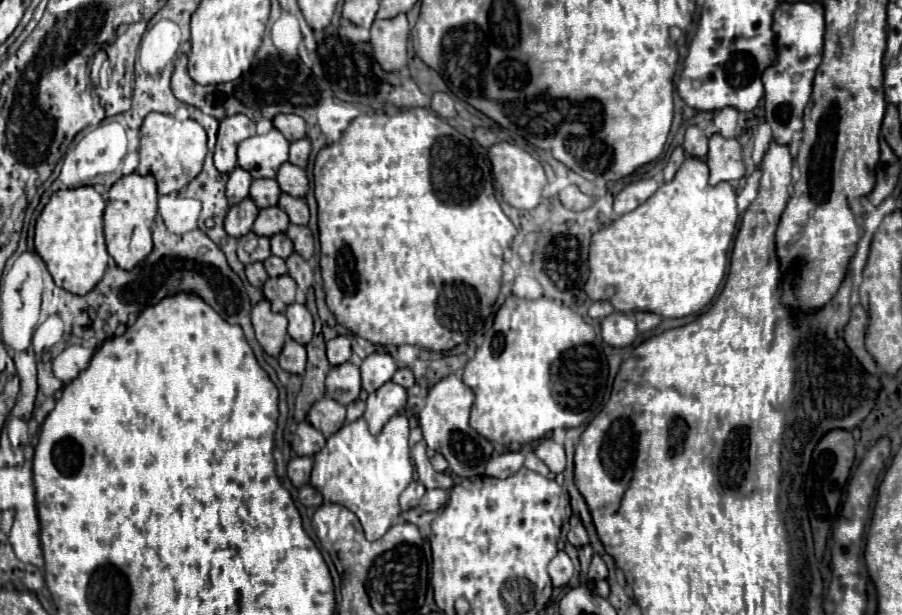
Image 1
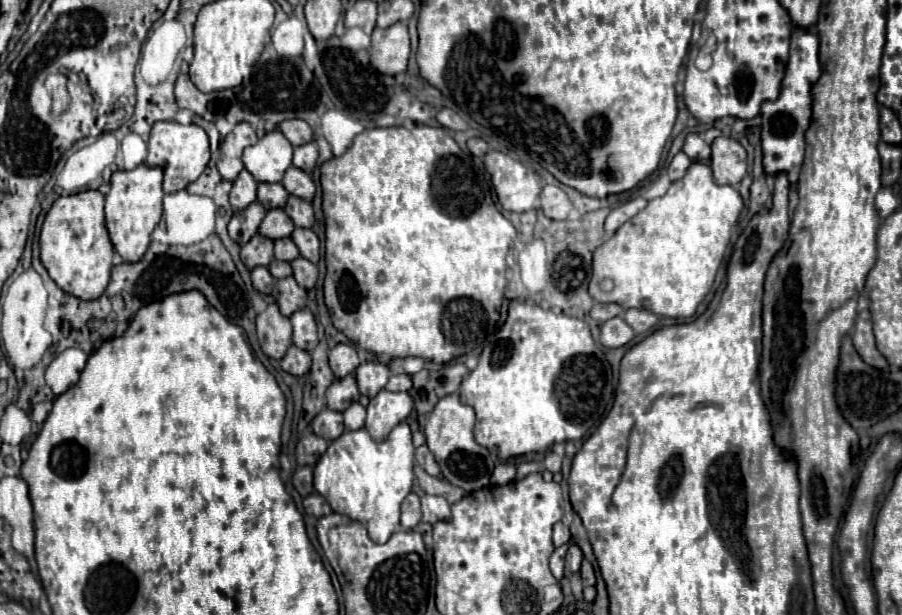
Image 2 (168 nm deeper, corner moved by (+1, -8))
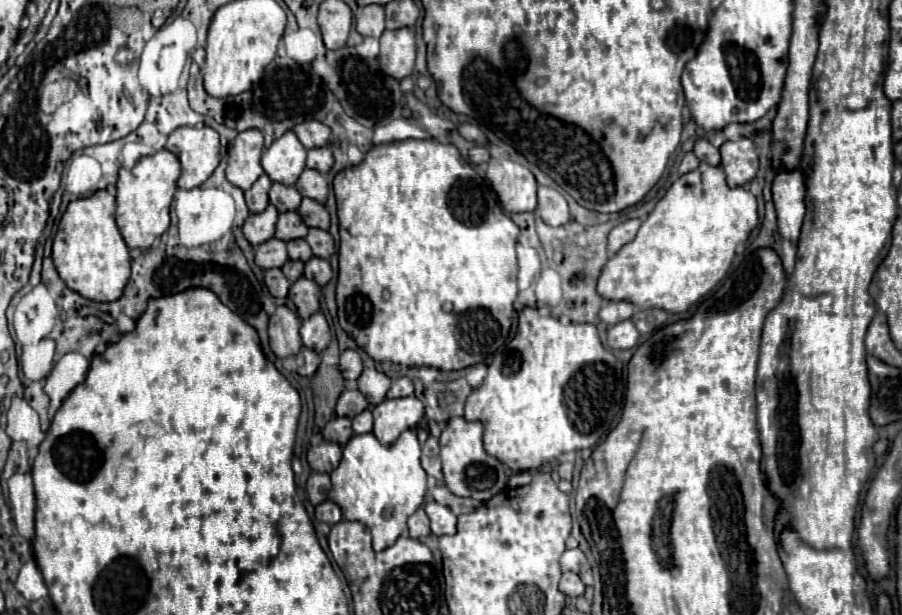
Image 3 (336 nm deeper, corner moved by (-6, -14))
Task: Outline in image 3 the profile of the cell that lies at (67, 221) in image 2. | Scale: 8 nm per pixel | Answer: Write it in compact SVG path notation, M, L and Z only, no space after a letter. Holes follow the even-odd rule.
M98 190L90 198L74 200L68 204L54 238L52 258L60 278L70 290L94 302L120 298L130 278L130 248L114 222L114 212L116 198L106 190Z

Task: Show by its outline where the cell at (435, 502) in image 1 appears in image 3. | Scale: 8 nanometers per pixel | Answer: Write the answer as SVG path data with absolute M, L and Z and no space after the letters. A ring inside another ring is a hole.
M428 500L424 504L424 512L428 514L430 518L430 528L436 536L444 536L444 534L454 534L456 532L456 516L450 508L434 502L434 500Z

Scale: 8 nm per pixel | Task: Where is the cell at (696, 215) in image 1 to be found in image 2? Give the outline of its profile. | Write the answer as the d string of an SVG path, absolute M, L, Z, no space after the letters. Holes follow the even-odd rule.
M693 162L687 174L673 182L665 196L651 200L629 224L623 224L593 254L593 278L589 294L595 302L615 302L621 308L645 308L657 316L691 318L709 294L725 248L731 240L731 228L737 224L743 200L733 186L717 186L709 164Z

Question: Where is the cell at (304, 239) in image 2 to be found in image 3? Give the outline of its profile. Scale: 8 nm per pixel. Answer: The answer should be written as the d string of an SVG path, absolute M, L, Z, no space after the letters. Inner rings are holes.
M310 228L306 242L310 244L314 256L318 258L330 258L334 252L334 238L330 236L330 232L320 230L320 228Z

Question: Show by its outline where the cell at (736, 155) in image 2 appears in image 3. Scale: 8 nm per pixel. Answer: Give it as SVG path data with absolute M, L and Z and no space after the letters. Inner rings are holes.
M740 138L736 142L724 142L722 152L722 170L726 172L728 186L742 186L752 180L758 172L758 152L750 138Z

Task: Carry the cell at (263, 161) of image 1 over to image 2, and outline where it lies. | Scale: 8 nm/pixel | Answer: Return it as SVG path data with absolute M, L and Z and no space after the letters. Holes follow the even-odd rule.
M275 130L265 134L257 144L245 148L243 164L257 182L281 182L285 170L291 166L291 156L293 146Z

